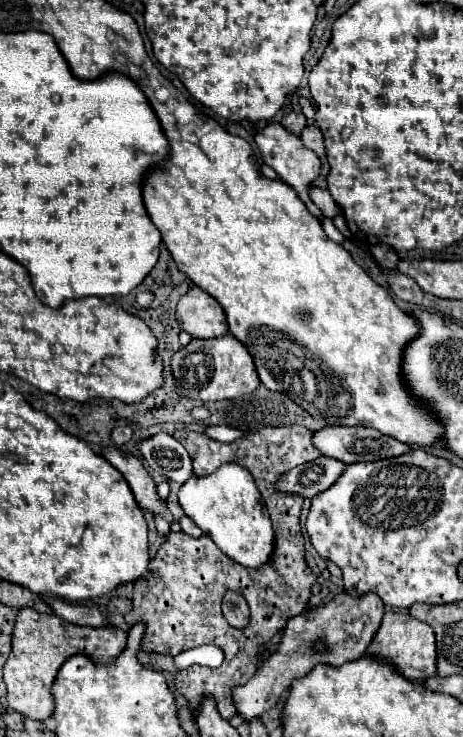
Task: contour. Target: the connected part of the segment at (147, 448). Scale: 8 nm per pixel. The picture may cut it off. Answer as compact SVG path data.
M156 433L138 441L138 451L146 465L170 481L184 483L192 477L192 461L182 443L170 433Z

